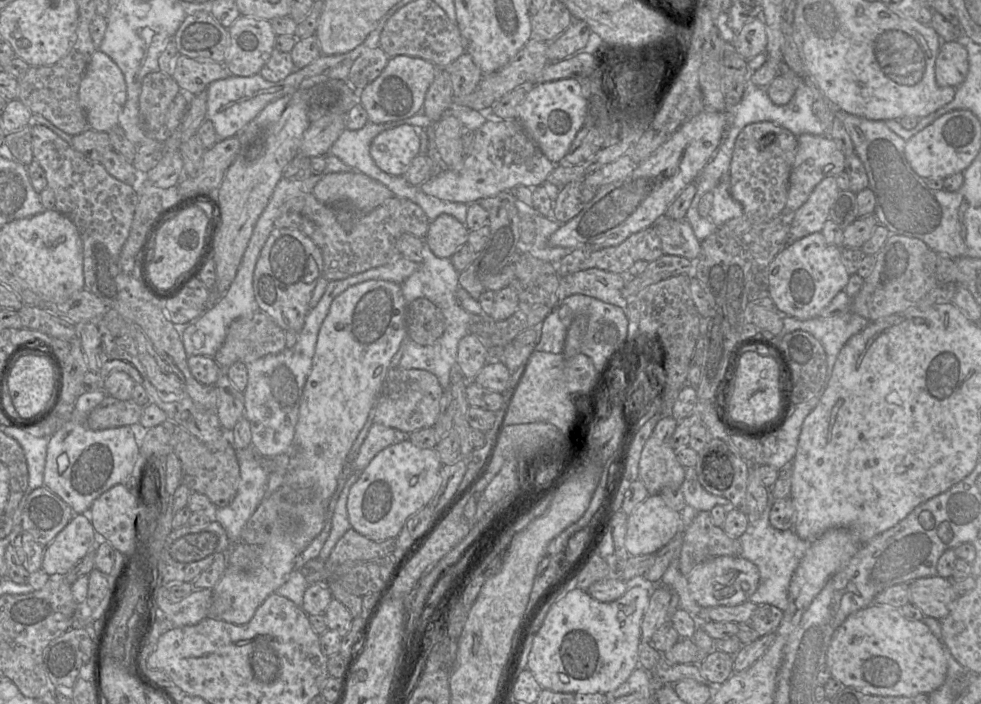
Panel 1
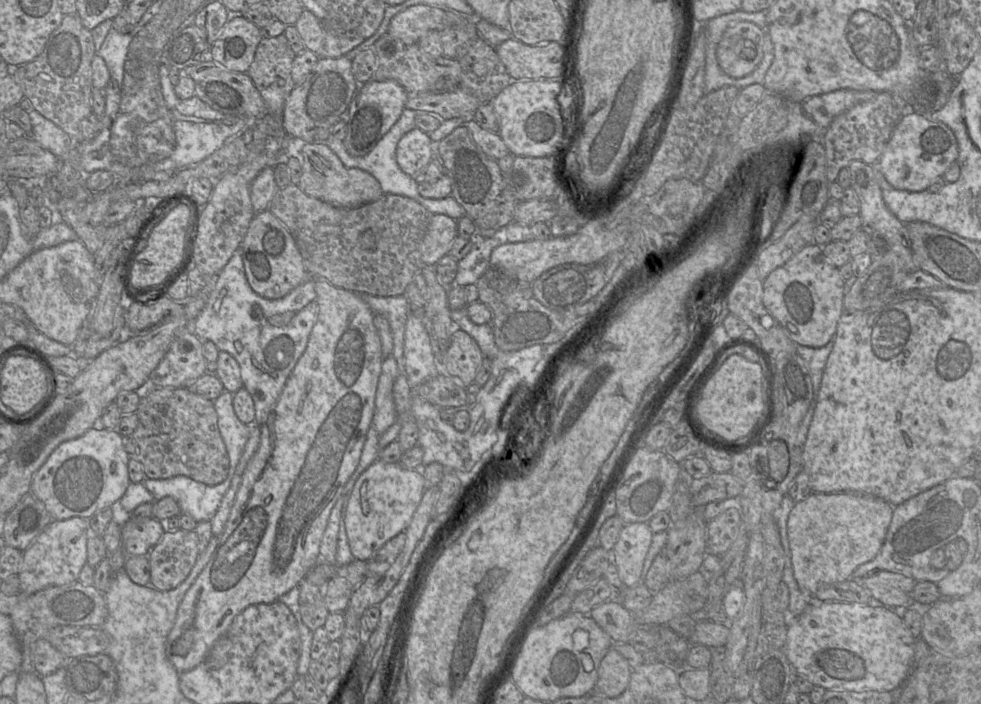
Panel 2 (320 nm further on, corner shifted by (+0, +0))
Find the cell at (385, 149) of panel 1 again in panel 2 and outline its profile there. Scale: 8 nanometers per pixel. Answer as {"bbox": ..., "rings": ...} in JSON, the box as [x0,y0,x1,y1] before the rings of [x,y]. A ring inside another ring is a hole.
{"bbox":[396,127,435,176],"rings":[[[416,127],[404,134],[396,147],[398,166],[410,176],[426,167],[434,156],[435,144],[429,134]]]}

